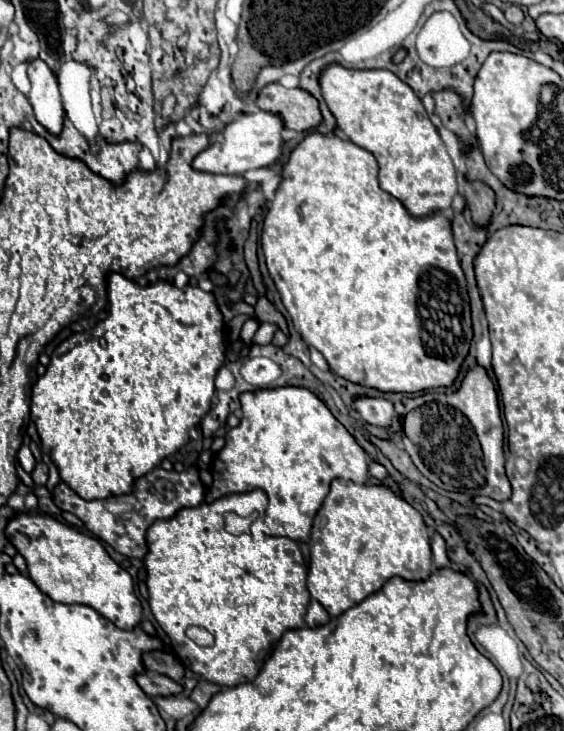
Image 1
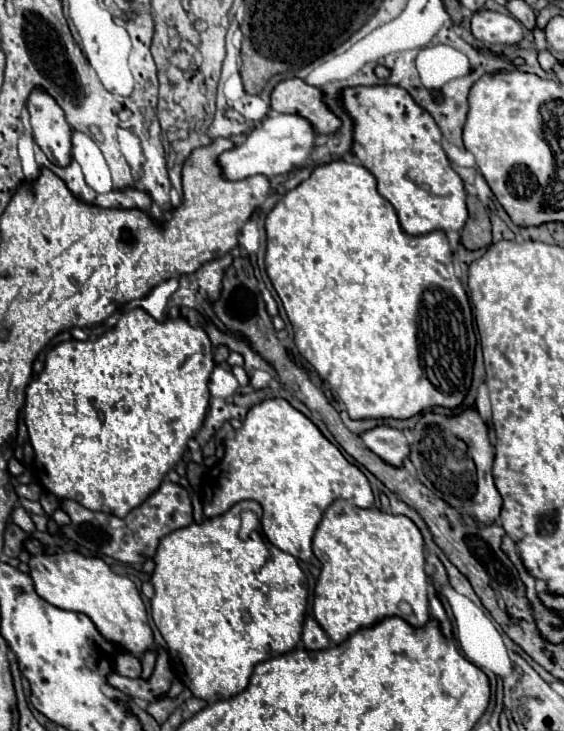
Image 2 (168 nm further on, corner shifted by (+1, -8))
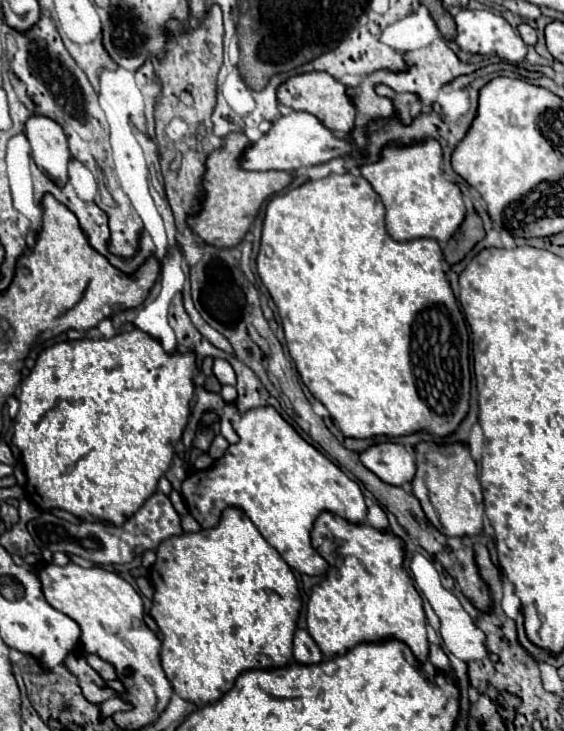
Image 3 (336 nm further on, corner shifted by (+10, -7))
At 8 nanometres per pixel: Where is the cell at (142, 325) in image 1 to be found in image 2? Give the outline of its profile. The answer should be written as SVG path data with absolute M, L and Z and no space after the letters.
M135 308L121 316L115 328L111 328L107 334L103 334L97 340L67 340L59 346L55 346L45 360L43 372L27 386L27 400L25 400L25 424L29 430L29 442L35 453L35 466L33 473L39 474L39 482L46 492L55 494L59 500L75 500L87 510L99 510L107 514L115 514L119 518L125 518L133 508L141 506L163 482L163 476L177 464L177 460L183 456L189 438L201 428L207 404L209 404L209 374L215 368L213 362L213 348L203 328L193 328L189 322L179 316L177 320L167 320L165 324L159 324L155 318L151 318L145 310Z

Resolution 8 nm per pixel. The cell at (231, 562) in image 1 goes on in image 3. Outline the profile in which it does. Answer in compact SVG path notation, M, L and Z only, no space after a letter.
M236 507L224 509L220 521L210 529L200 529L196 533L182 533L182 535L176 535L176 537L162 541L156 549L156 563L152 565L152 577L150 579L152 579L152 585L154 585L154 599L152 599L150 615L156 621L160 633L162 633L162 653L160 653L162 669L164 669L168 681L172 683L174 693L180 695L182 699L192 701L196 705L206 705L206 703L218 701L226 691L230 691L234 687L234 681L242 671L274 669L274 667L284 667L292 661L292 639L294 639L296 621L298 621L298 615L300 615L300 609L302 609L296 577L294 577L292 569L288 567L288 563L280 557L280 553L266 543L266 539L260 535L260 531L254 527L254 523L248 517L242 517Z

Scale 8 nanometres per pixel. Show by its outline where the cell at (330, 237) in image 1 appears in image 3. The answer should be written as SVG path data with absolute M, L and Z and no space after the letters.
M330 173L324 179L308 181L302 187L286 191L284 195L276 195L270 199L264 223L262 223L262 243L260 253L256 259L258 275L266 285L272 301L278 307L278 315L282 319L286 345L294 365L304 381L304 385L312 391L312 395L322 401L332 419L338 423L344 437L374 437L374 435L388 435L400 437L408 435L418 429L426 429L434 435L450 435L456 431L460 421L468 413L468 399L470 399L470 371L468 371L468 329L464 315L458 309L456 297L452 293L450 283L446 281L442 269L442 249L438 241L430 241L428 237L412 239L412 241L396 241L388 235L384 227L384 205L372 185L364 177L356 177L352 173L336 175Z

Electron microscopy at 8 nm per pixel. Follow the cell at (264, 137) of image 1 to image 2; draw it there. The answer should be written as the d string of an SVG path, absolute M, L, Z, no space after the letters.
M273 114L263 120L261 128L247 134L247 140L219 156L223 176L227 180L243 180L255 174L279 176L291 174L297 166L303 166L311 152L317 148L317 132L313 124L299 114Z

